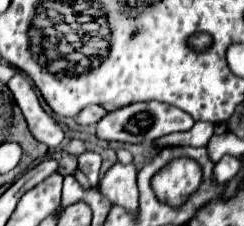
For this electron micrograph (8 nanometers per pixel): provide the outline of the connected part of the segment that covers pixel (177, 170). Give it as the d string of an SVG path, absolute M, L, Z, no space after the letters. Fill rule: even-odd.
M175 158L151 178L151 186L159 202L179 208L197 192L201 180L201 166L197 166L195 160Z

